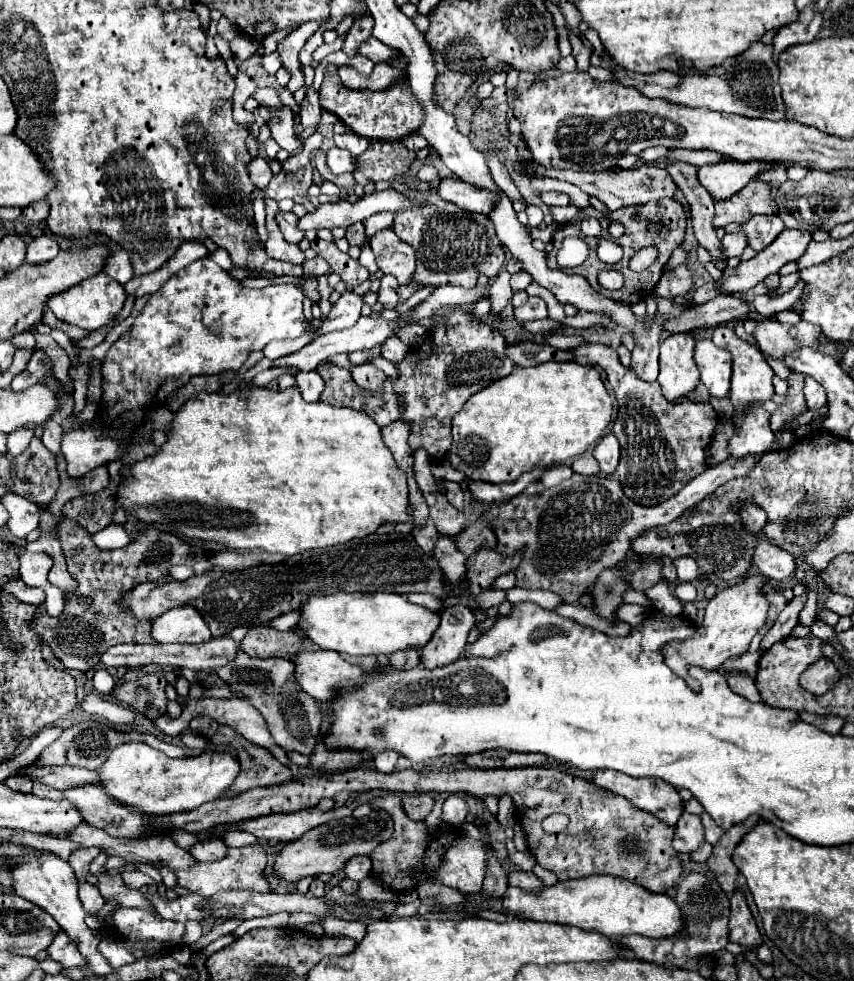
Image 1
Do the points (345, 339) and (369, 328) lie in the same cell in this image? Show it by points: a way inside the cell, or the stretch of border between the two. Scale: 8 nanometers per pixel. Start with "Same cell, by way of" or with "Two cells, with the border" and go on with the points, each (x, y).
Same cell, by way of (359, 331)

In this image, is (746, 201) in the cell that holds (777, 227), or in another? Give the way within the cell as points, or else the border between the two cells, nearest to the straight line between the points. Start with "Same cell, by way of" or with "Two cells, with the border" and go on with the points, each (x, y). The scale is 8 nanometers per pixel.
Two cells, with the border (724, 228), (725, 226), (727, 226), (727, 224), (733, 223), (743, 225), (744, 223), (751, 221), (756, 215), (765, 215), (768, 217), (779, 215)

